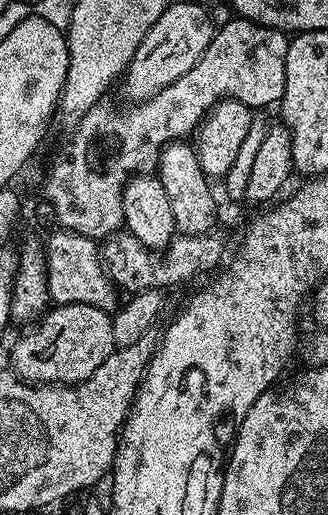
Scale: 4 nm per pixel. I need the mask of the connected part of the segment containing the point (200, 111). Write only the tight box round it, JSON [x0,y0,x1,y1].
[43,16,289,240]

